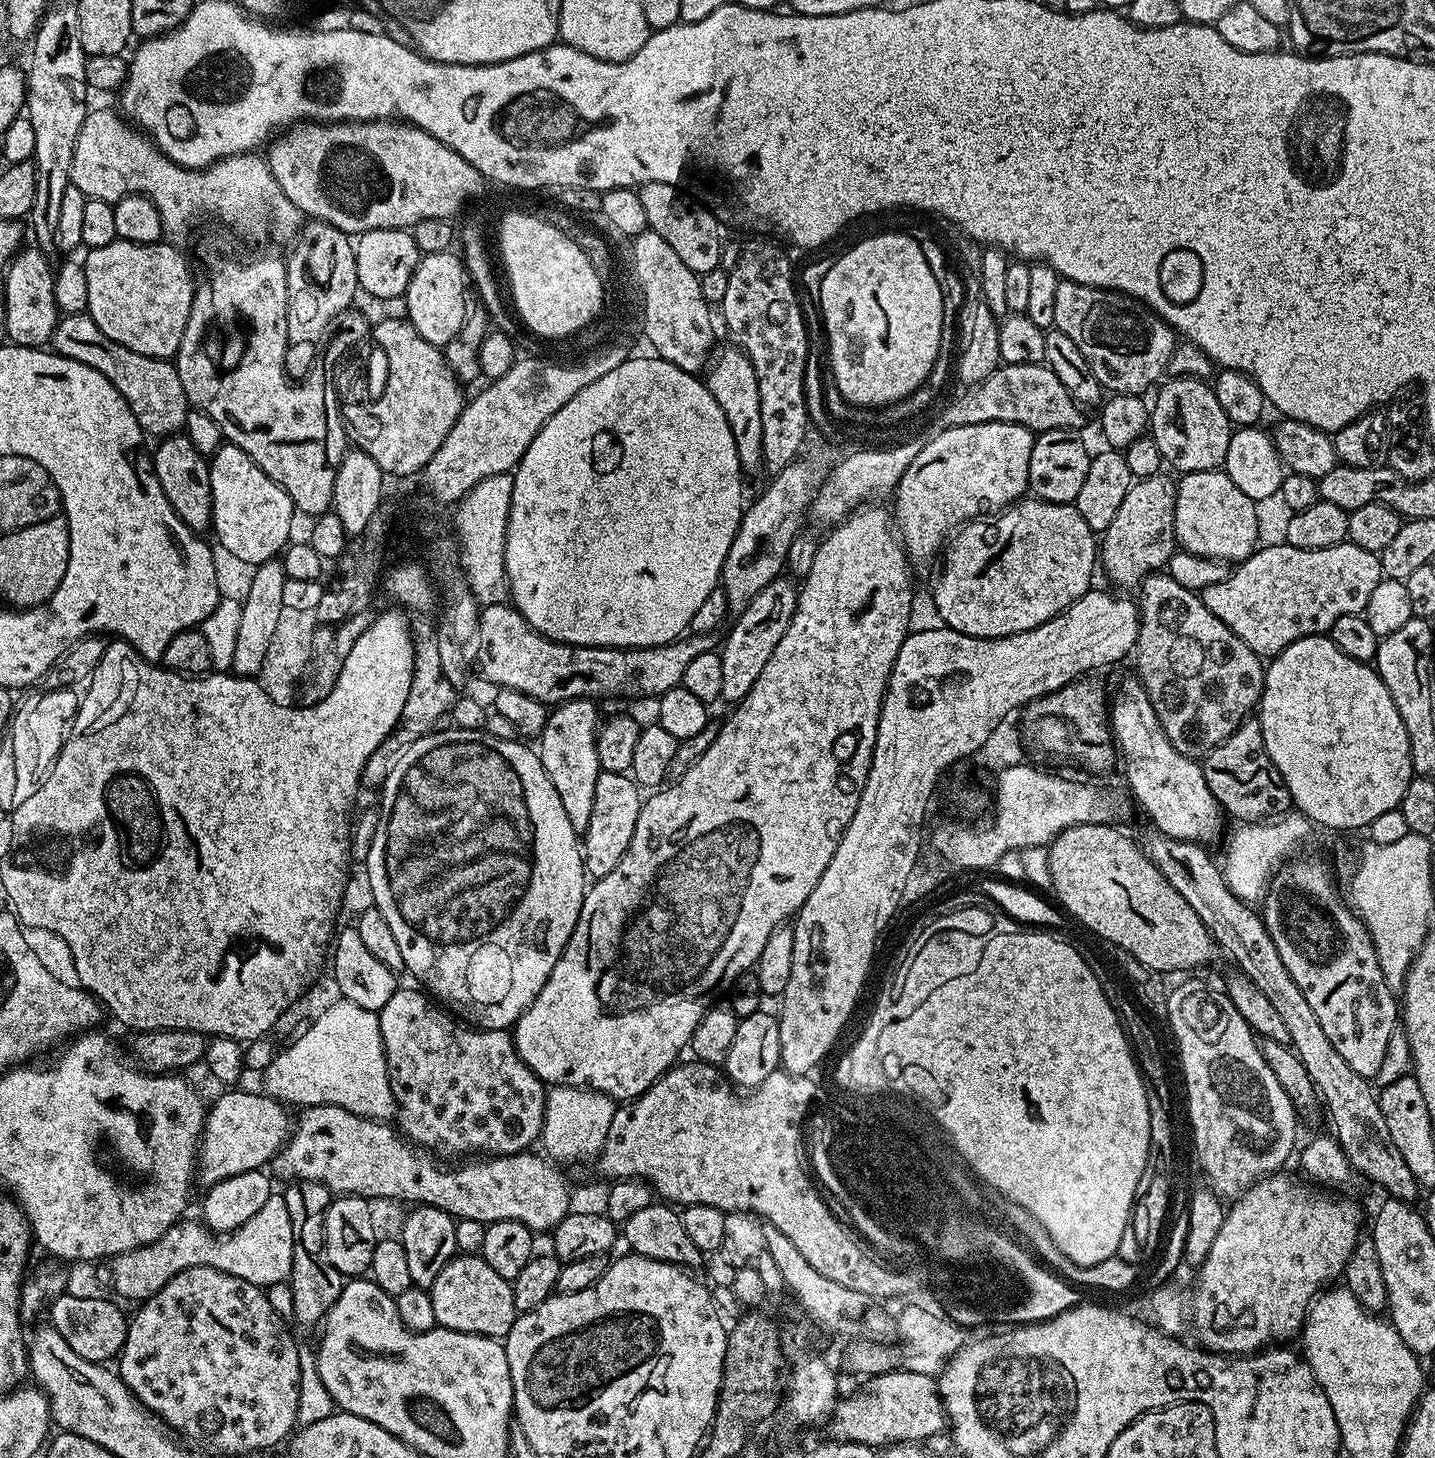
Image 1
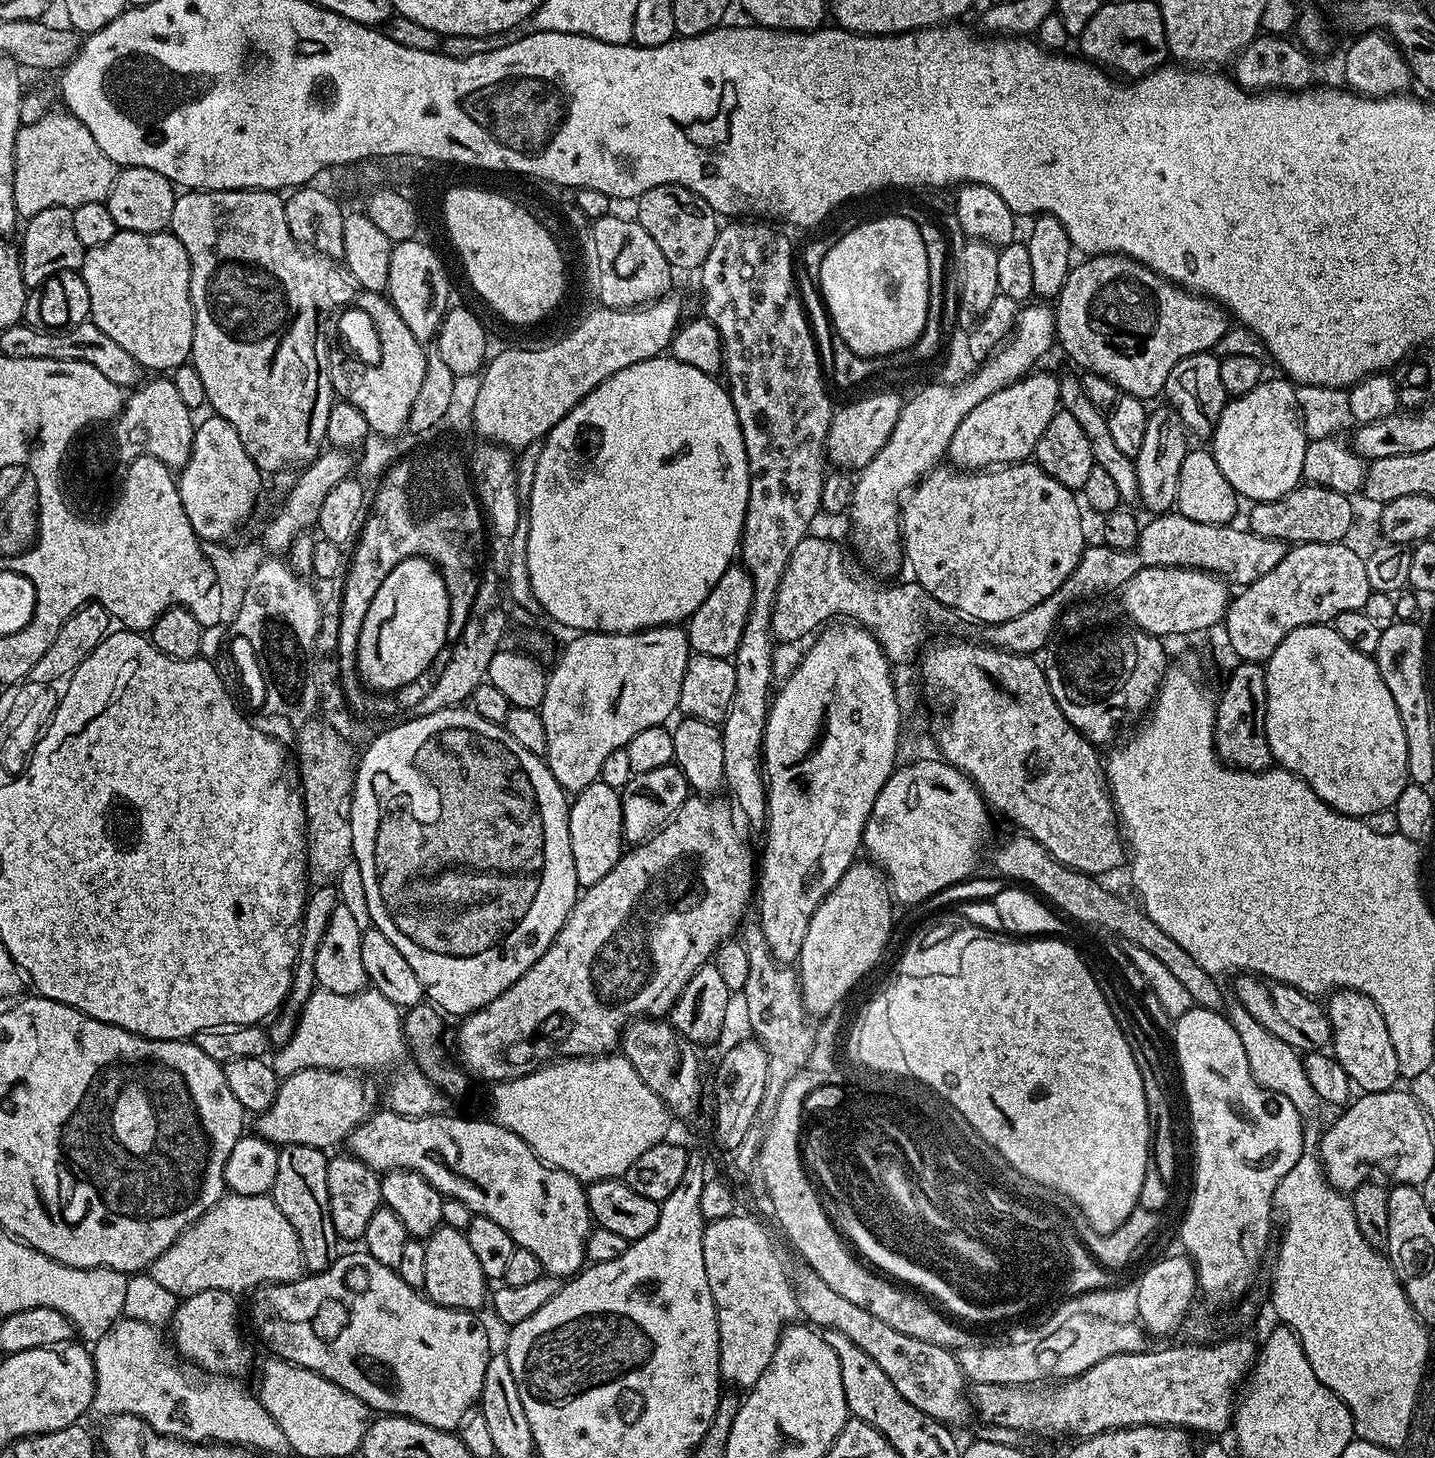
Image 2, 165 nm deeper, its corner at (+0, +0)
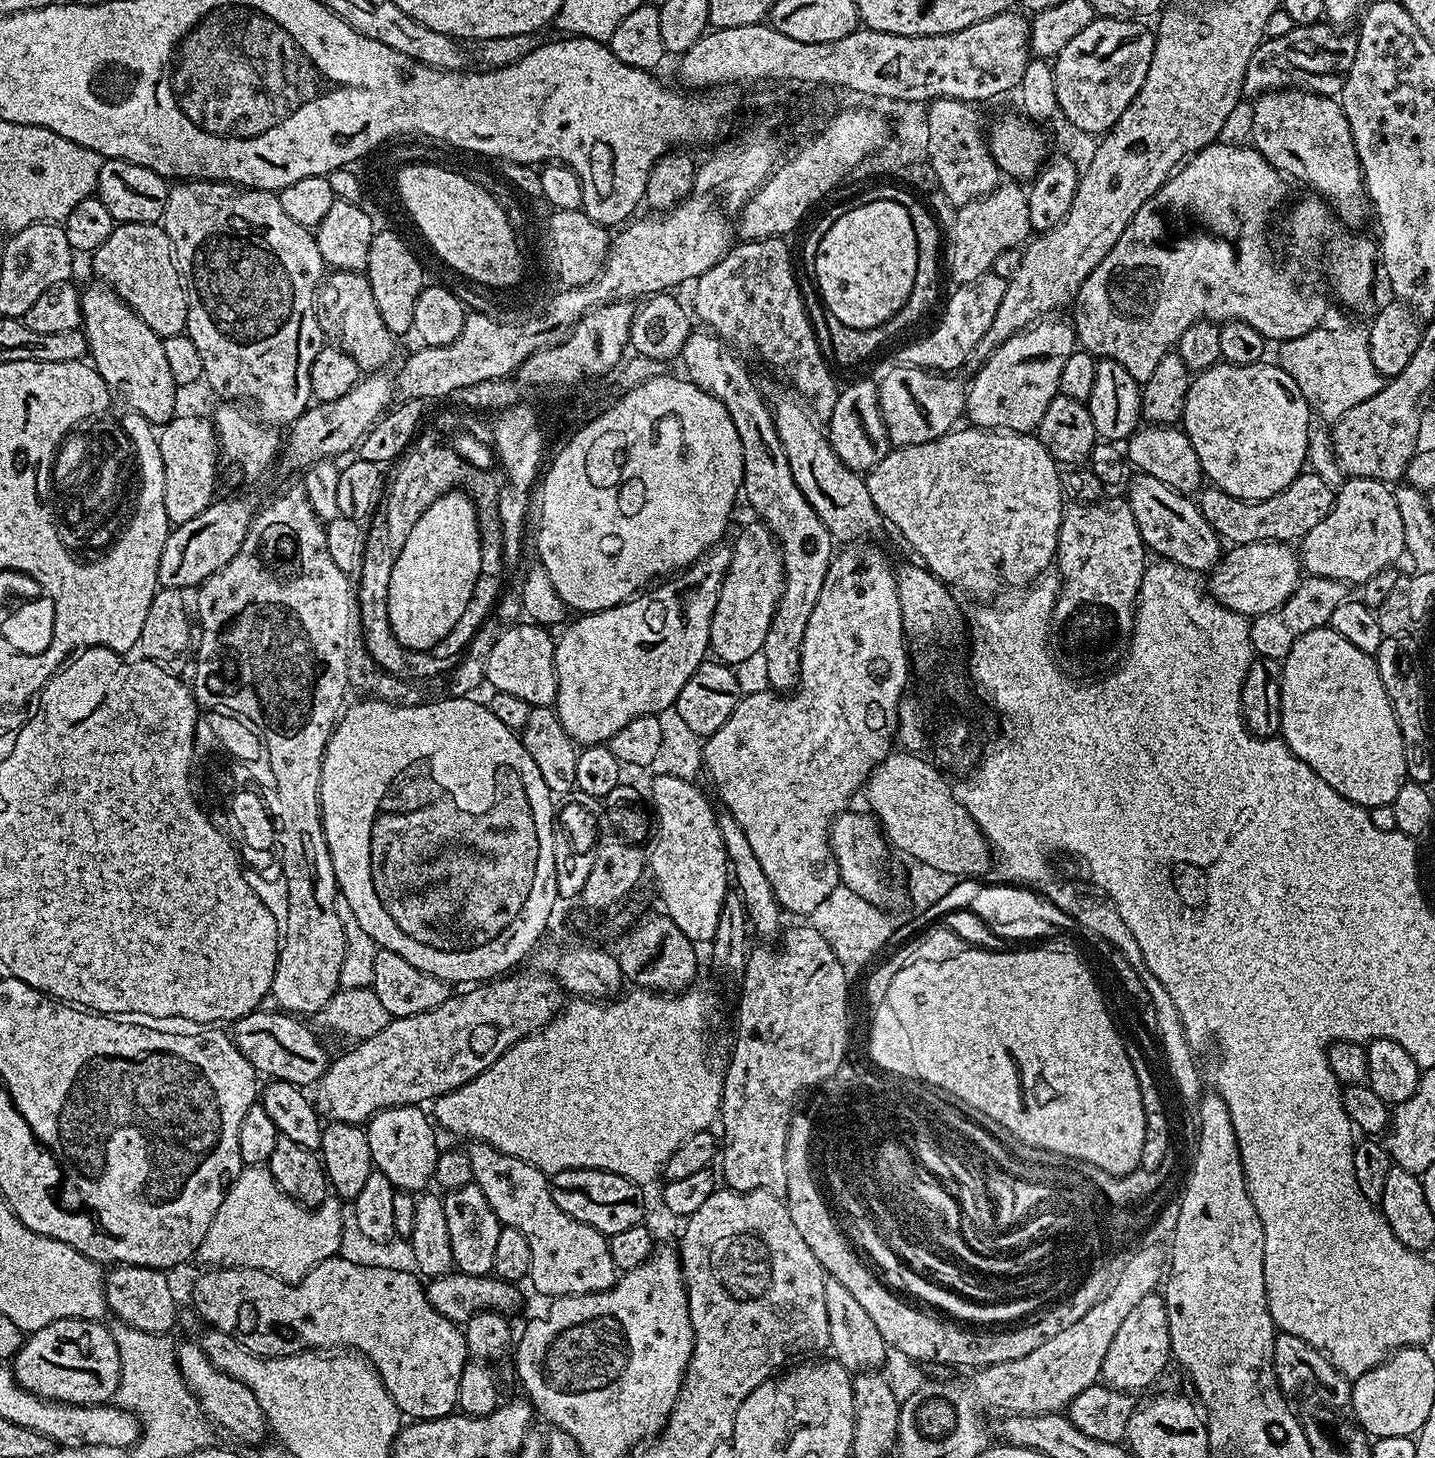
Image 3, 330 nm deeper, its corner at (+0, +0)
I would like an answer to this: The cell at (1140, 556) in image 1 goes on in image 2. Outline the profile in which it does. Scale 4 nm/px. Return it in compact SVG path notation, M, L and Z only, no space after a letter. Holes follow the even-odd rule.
M1161 406L1152 408L1146 422L1146 434L1142 437L1142 450L1134 458L1138 490L1140 491L1139 503L1144 503L1149 508L1149 513L1163 514L1175 509L1178 482L1182 472L1182 458L1190 451L1189 433L1178 418L1173 408Z

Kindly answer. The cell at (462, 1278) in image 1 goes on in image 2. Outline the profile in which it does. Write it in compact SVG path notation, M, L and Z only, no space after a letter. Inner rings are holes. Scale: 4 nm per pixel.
M441 1226L433 1230L424 1245L426 1250L426 1282L422 1289L428 1299L443 1308L476 1312L485 1307L490 1296L490 1281L482 1274L482 1265L461 1229Z

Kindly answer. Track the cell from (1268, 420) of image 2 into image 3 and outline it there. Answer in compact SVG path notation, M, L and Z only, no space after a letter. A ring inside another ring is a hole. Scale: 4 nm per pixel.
M1223 362L1215 364L1214 367L1197 371L1193 375L1192 385L1186 394L1182 430L1190 438L1190 442L1194 446L1194 454L1198 454L1198 462L1202 462L1202 470L1205 477L1215 487L1222 489L1226 494L1230 494L1239 500L1265 500L1270 498L1274 494L1286 490L1286 486L1290 486L1290 482L1294 482L1294 478L1305 471L1306 468L1308 438L1310 435L1310 427L1308 428L1310 409L1307 400L1302 394L1302 390L1298 390L1298 382L1294 382L1294 378L1290 378L1290 374L1286 374L1286 370L1280 367L1279 363L1268 363L1261 362L1259 364L1251 364L1250 366L1234 366L1233 364L1225 364Z

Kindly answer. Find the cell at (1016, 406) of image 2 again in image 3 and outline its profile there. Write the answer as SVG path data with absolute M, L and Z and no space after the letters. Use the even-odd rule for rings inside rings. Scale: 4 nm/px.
M1044 318L1039 322L1027 327L1024 331L1014 334L1006 342L1002 342L1002 346L998 346L998 350L994 350L988 355L988 359L975 369L976 377L969 383L966 388L966 420L969 425L985 430L1003 430L1005 432L1027 432L1039 429L1042 422L1042 414L1046 414L1046 406L1050 406L1050 402L1060 391L1060 379L1062 378L1062 366L1066 366L1066 358L1070 358L1070 354L1077 351L1078 341L1076 338L1075 327L1067 319L1052 320L1056 318Z

